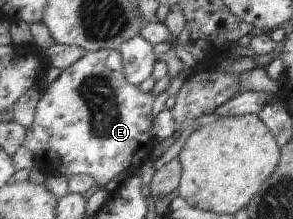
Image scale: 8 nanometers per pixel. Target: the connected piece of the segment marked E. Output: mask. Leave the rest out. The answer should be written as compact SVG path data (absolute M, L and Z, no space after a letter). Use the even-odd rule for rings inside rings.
M119 50L91 51L87 53L84 58L80 58L76 64L72 64L70 68L66 68L61 72L61 75L51 84L44 87L44 94L42 100L38 104L34 124L27 129L26 141L24 146L34 154L37 165L36 168L44 171L47 174L57 173L65 177L72 178L72 176L92 176L96 180L96 184L106 186L120 174L128 174L132 176L137 169L139 169L144 162L150 160L152 150L156 146L157 141L153 138L153 128L156 116L152 116L152 110L154 110L154 104L156 104L156 96L150 94L151 92L143 92L139 86L130 84L125 74L125 62L123 61L122 54Z

